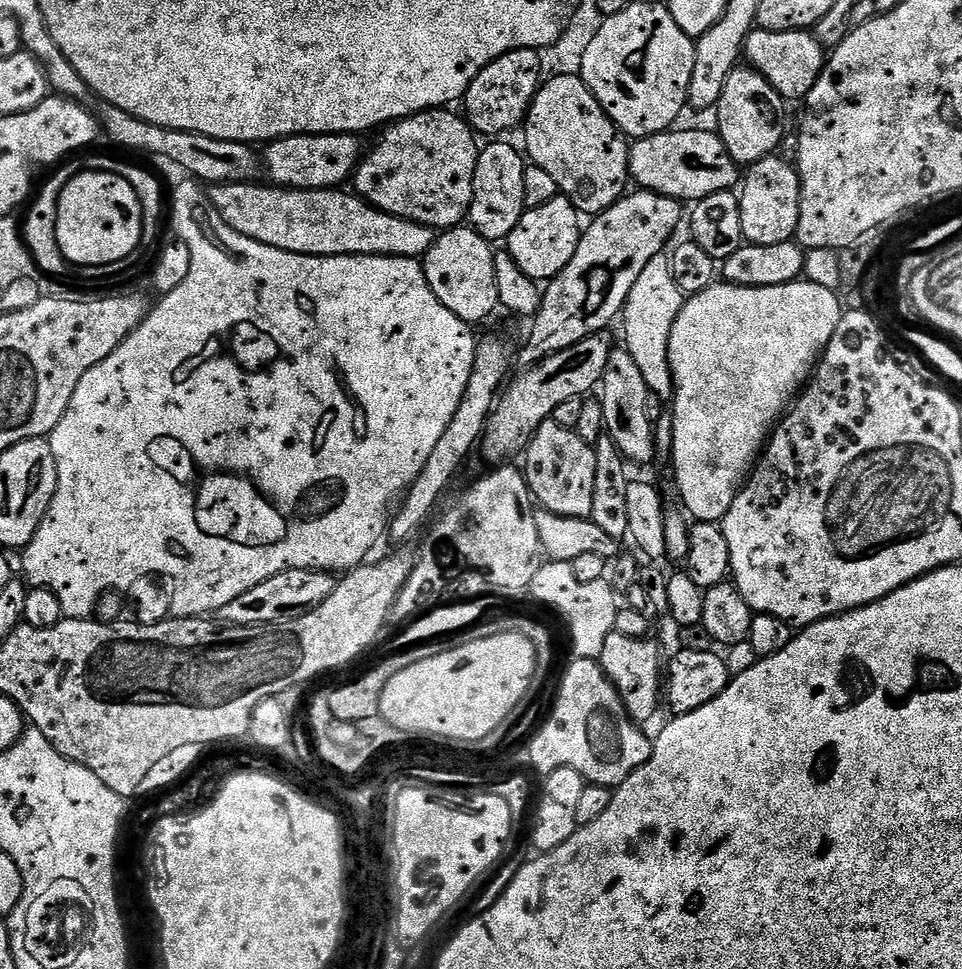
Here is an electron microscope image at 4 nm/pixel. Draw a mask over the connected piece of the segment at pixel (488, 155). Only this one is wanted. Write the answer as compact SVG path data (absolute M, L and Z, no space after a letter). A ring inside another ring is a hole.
M488 142L481 147L480 157L474 170L474 194L472 205L468 211L470 227L489 242L507 241L508 235L518 226L524 207L524 192L522 174L526 167L525 157L521 149L504 142Z

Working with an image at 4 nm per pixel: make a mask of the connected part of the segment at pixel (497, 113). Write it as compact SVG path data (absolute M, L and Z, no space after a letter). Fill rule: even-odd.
M519 48L513 52L502 54L490 66L486 66L470 82L462 97L463 115L472 126L472 131L484 138L500 138L503 132L511 128L519 129L528 115L528 107L542 83L540 76L541 53L535 48Z

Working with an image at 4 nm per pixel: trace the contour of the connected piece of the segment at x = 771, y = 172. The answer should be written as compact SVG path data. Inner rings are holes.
M773 154L747 169L748 177L745 180L743 177L738 192L742 210L742 234L747 243L778 246L778 242L795 237L800 217L800 173L793 161L789 160L783 160L780 154Z

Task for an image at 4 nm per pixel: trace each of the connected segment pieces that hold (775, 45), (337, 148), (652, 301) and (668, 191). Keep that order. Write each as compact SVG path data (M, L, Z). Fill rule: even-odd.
M753 28L744 43L743 59L778 90L785 101L803 101L814 90L814 82L824 73L826 48L811 31L775 32L765 28Z
M351 132L342 134L302 134L267 141L262 148L262 168L267 179L281 188L340 188L353 179L366 148L360 145L361 137Z
M661 254L650 258L646 270L638 274L638 282L634 282L634 290L630 290L630 298L624 304L622 313L623 347L628 349L630 358L634 358L649 393L657 395L663 402L671 401L674 395L672 367L668 357L670 332L674 330L674 322L678 322L678 314L685 299L684 292L678 290L677 284L674 283L674 274L670 274L668 256Z
M684 128L681 132L676 131L669 130L653 136L642 136L631 145L628 153L628 174L635 183L636 180L640 183L637 185L643 191L656 192L660 196L669 196L681 202L695 202L702 198L710 198L710 194L727 192L737 187L738 166L730 158L719 132L715 130L707 132L704 128Z

